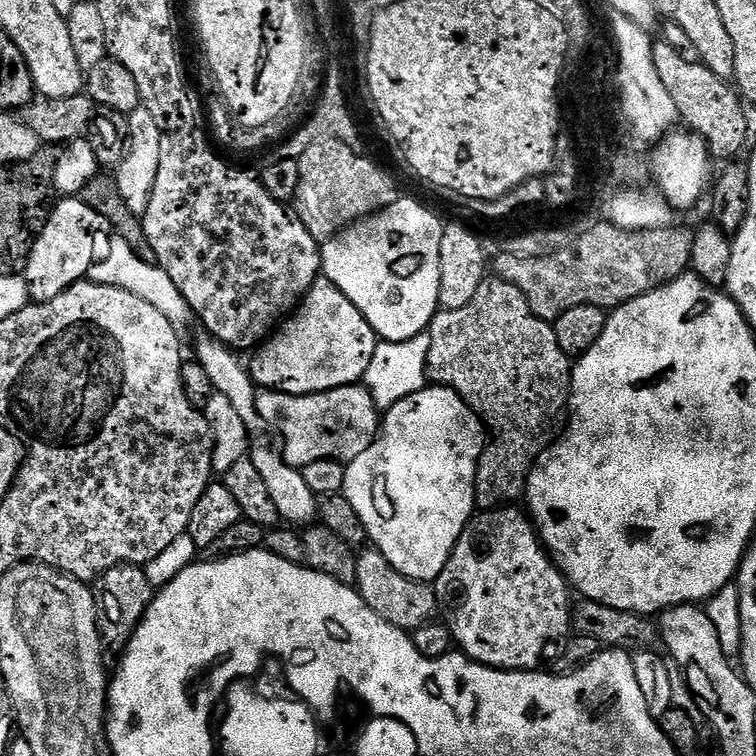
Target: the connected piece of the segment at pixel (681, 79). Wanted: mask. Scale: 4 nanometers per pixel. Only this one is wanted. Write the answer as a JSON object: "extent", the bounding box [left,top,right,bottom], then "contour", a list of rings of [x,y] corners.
{"extent":[656,47,748,158],"contour":[[[657,47],[656,63],[658,69],[672,93],[674,102],[680,108],[681,117],[689,120],[691,127],[708,141],[711,151],[717,157],[736,158],[748,144],[748,116],[744,113],[745,101],[735,87],[728,85],[725,77],[712,71],[707,64],[691,64],[684,56],[679,56],[672,48]]]}

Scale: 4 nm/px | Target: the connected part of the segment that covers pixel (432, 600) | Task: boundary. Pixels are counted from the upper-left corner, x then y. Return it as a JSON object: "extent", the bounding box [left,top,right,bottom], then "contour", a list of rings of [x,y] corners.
{"extent":[355,550,440,630],"contour":[[[379,550],[359,553],[355,583],[368,605],[400,628],[415,630],[437,619],[436,611],[439,610],[440,604],[436,601],[435,590],[432,589],[435,587],[422,580],[411,580],[409,576],[397,570],[395,565],[388,561],[388,557]]]}

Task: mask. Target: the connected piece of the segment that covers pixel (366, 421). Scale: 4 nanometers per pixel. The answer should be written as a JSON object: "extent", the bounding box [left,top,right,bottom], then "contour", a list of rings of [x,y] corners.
{"extent":[257,386,381,470],"contour":[[[364,386],[335,388],[329,392],[315,392],[312,396],[291,396],[285,392],[264,390],[257,399],[257,411],[276,423],[284,439],[283,451],[287,459],[300,470],[319,460],[349,462],[366,451],[380,433],[381,409],[377,408],[375,398]]]}

